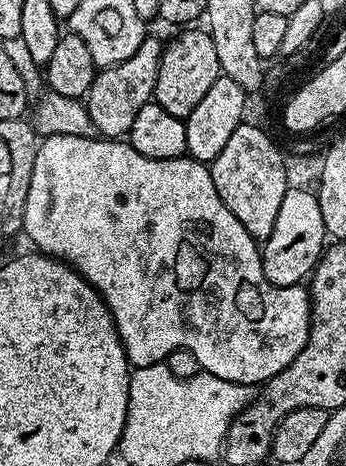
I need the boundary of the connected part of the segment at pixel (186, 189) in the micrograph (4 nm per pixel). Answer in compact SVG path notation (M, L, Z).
M47 134L38 144L36 165L32 168L32 184L28 184L28 200L24 204L22 228L25 237L30 237L30 242L34 245L31 247L35 251L73 266L86 279L87 284L106 301L118 335L122 337L122 346L126 349L126 358L131 367L165 362L171 350L188 348L188 352L192 352L192 356L200 360L200 371L225 382L254 388L265 384L272 376L284 372L284 368L288 368L288 364L296 360L296 356L310 339L310 295L307 287L302 284L274 286L266 279L264 268L261 267L259 243L244 228L244 224L240 224L240 220L236 220L236 216L228 212L224 200L220 200L220 192L216 192L216 184L212 184L210 168L205 162L197 162L189 156L156 160L136 152L136 148L126 140Z

